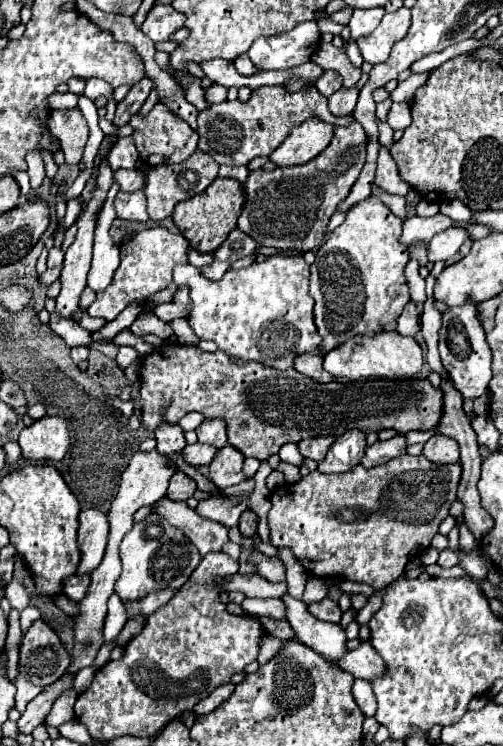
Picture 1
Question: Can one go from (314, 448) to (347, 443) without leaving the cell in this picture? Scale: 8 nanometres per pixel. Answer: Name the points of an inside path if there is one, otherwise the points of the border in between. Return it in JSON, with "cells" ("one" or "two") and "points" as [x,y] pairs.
{"cells":"two","points":[[317,463],[326,457],[327,451],[330,449],[330,446],[334,443],[335,437]]}

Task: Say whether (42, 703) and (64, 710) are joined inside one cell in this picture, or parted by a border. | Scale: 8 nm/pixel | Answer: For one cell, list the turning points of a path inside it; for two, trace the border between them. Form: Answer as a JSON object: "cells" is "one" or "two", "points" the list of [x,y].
{"cells":"two","points":[[45,723],[46,716],[50,713],[56,698],[61,696],[65,689],[74,688]]}

